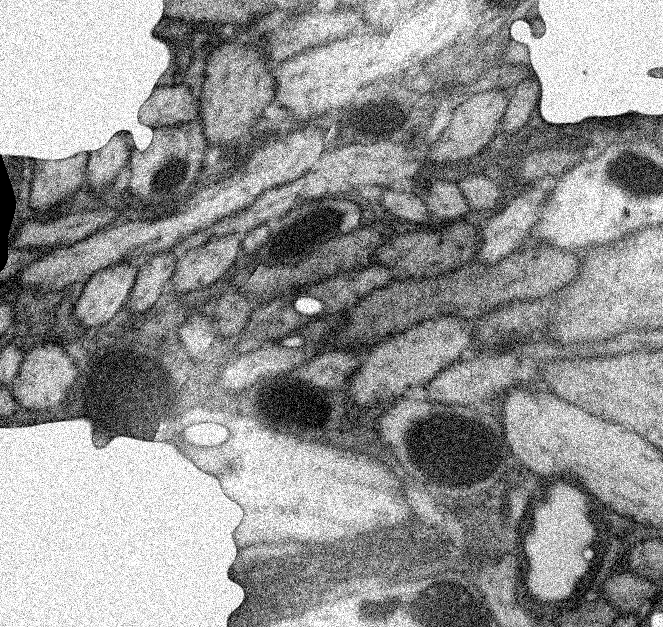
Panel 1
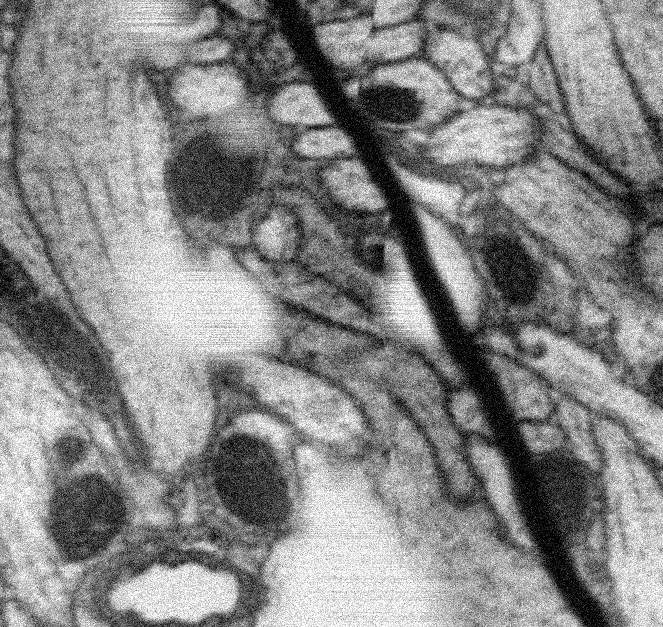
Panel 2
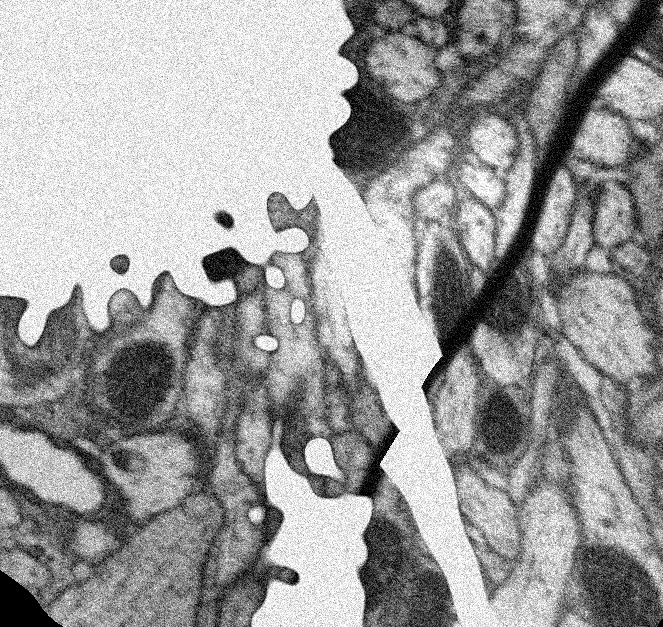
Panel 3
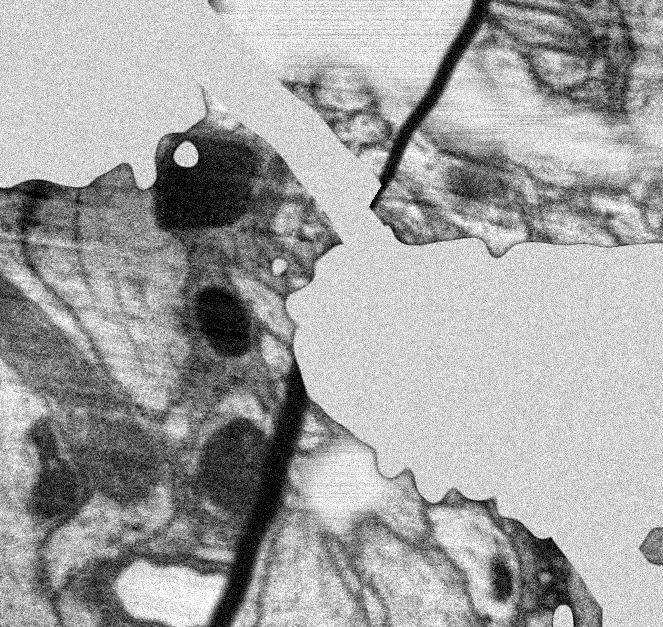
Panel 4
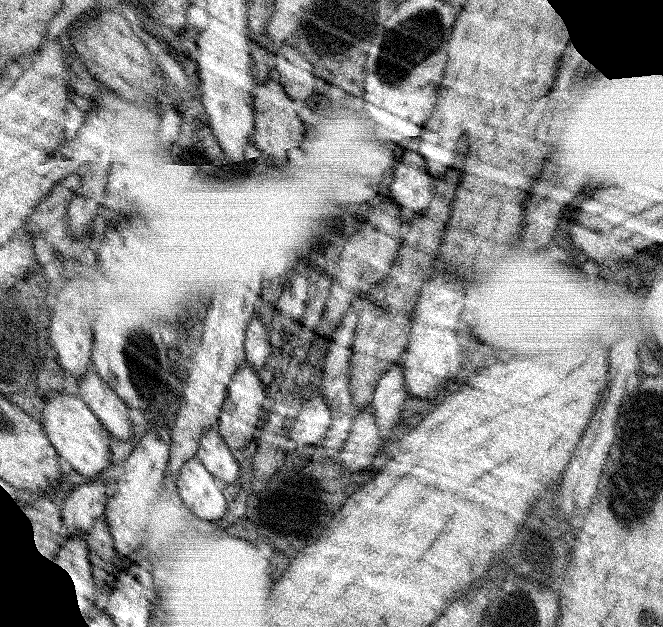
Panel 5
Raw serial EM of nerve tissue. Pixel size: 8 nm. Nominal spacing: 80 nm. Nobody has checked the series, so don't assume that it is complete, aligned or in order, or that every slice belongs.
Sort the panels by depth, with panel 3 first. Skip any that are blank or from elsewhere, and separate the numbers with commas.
3, 4, 1, 2, 5

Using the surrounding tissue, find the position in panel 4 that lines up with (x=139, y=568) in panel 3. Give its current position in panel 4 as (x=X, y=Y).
(x=279, y=617)

